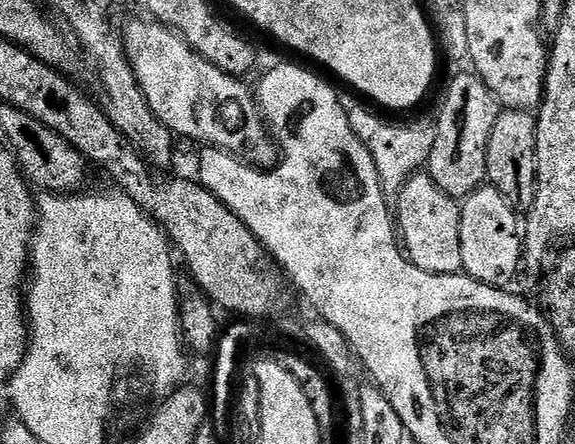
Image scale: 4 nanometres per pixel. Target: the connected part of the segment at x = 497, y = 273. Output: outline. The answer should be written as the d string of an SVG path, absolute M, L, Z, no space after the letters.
M485 184L463 199L460 209L459 240L461 254L461 271L475 282L503 289L518 272L522 263L523 239L520 222L513 212L515 210L507 198Z

